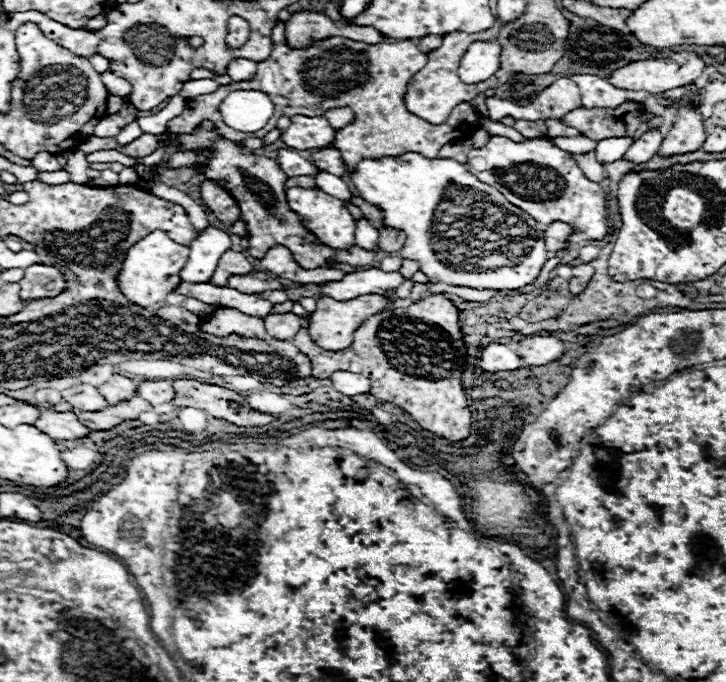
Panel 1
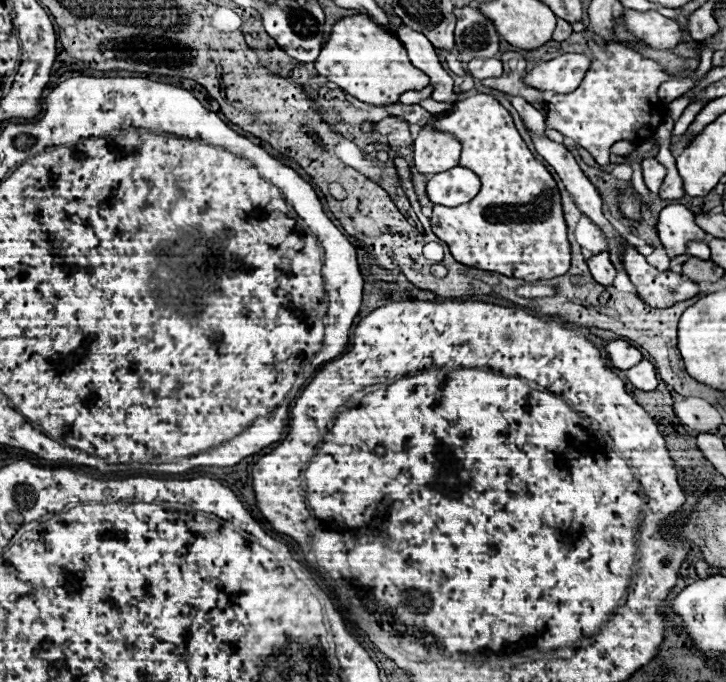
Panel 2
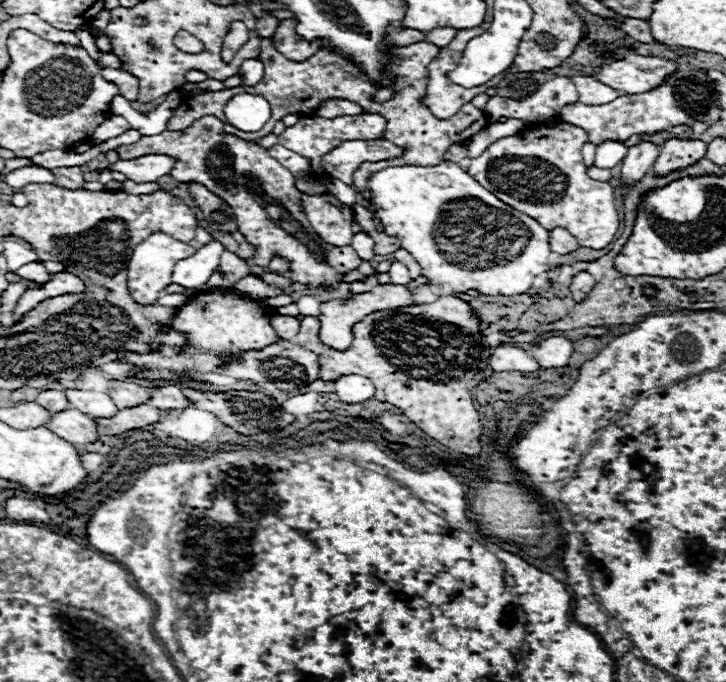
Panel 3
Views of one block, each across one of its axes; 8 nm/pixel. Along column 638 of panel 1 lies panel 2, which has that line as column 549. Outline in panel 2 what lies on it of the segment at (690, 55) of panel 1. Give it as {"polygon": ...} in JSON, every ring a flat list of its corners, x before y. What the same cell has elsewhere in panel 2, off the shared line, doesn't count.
{"polygon":[[562,54,554,60,540,62,532,70,528,70,524,74,524,84,532,84,532,88,540,88,540,90,552,90,556,94,572,92,572,90,578,88,578,84,582,82,588,68,590,68,590,58,588,56,584,56,584,54]]}

